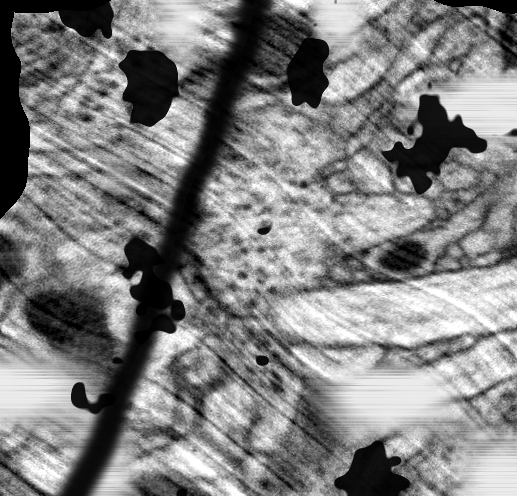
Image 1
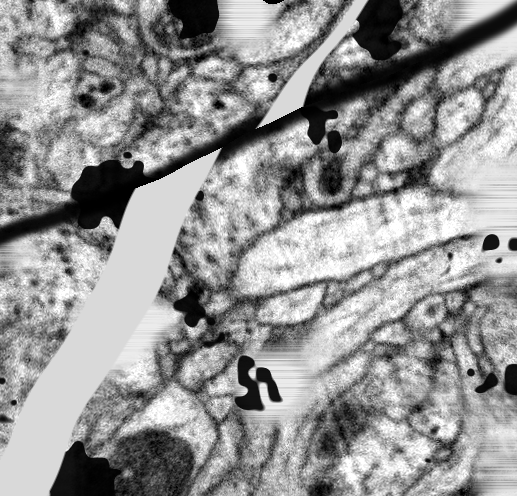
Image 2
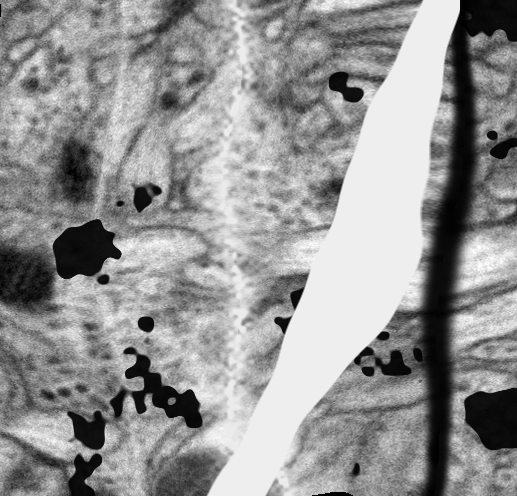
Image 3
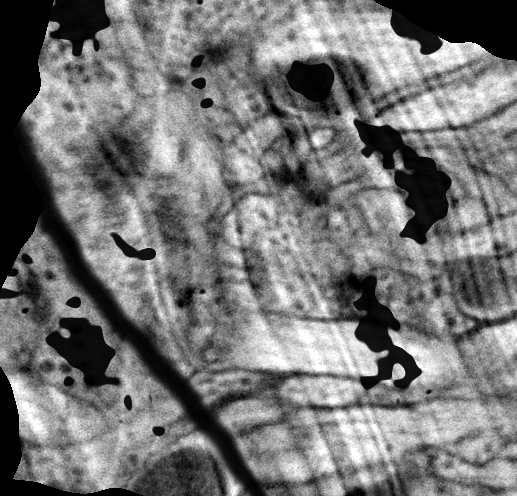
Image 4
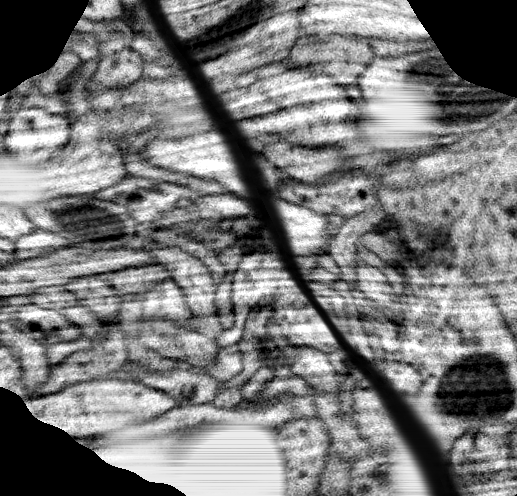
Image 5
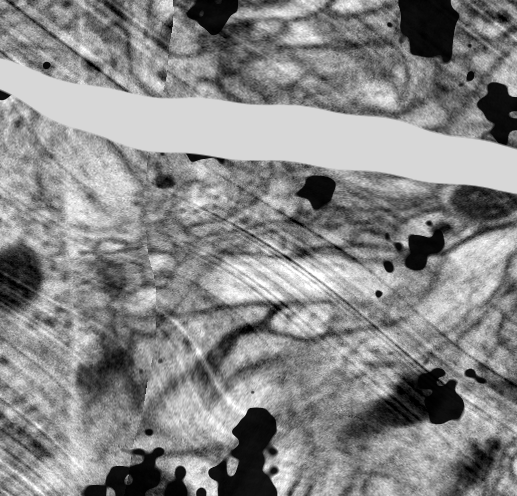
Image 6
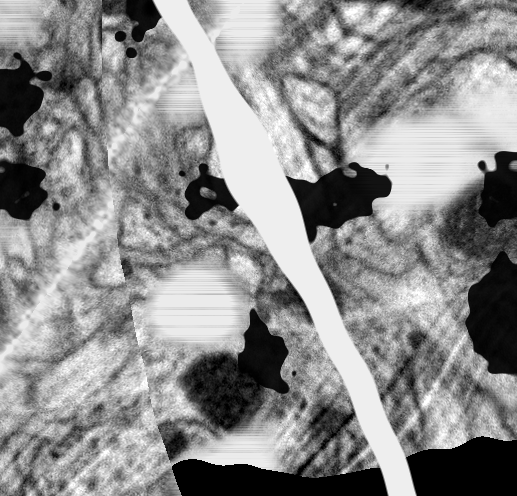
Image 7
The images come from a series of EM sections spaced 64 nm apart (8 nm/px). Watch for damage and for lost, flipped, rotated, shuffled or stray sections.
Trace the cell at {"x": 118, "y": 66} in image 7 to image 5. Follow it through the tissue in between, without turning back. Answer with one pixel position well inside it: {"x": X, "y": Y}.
{"x": 199, "y": 287}

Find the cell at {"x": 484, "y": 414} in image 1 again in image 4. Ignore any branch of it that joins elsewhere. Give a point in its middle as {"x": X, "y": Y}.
{"x": 480, "y": 449}

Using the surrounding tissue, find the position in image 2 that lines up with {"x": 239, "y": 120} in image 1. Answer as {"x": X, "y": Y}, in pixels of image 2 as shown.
{"x": 163, "y": 90}

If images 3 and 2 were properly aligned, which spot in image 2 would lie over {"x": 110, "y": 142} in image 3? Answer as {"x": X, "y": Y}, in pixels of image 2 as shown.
{"x": 36, "y": 125}

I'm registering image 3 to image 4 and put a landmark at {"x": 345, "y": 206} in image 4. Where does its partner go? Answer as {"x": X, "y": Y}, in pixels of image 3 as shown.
{"x": 308, "y": 103}

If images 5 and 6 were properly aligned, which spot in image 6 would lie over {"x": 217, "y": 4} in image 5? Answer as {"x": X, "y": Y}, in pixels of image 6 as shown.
{"x": 393, "y": 454}

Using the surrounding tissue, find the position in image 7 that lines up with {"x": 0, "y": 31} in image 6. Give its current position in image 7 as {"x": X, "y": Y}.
{"x": 5, "y": 492}

